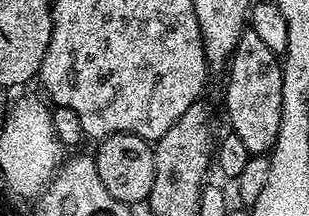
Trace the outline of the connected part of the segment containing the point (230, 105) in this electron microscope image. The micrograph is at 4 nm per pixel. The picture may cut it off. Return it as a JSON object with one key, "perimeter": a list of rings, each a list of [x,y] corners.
{"perimeter":[[[245,29],[238,37],[238,45],[228,61],[226,74],[228,84],[224,87],[224,107],[228,110],[231,134],[246,144],[251,155],[267,156],[276,144],[282,121],[284,68],[281,60],[258,38],[258,33]]]}

